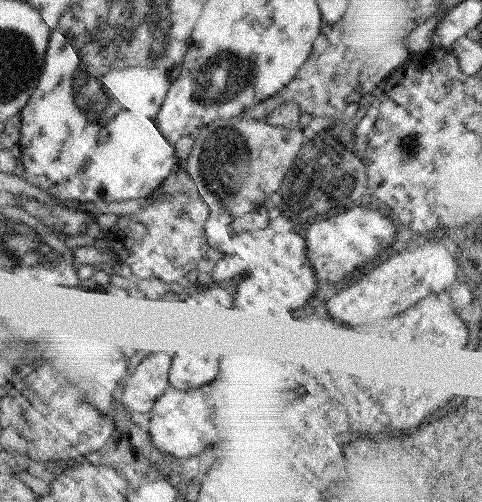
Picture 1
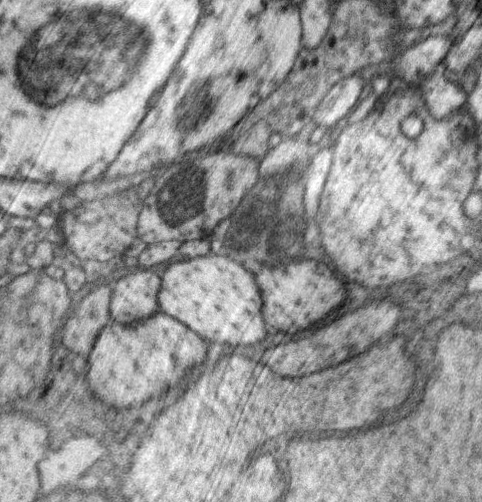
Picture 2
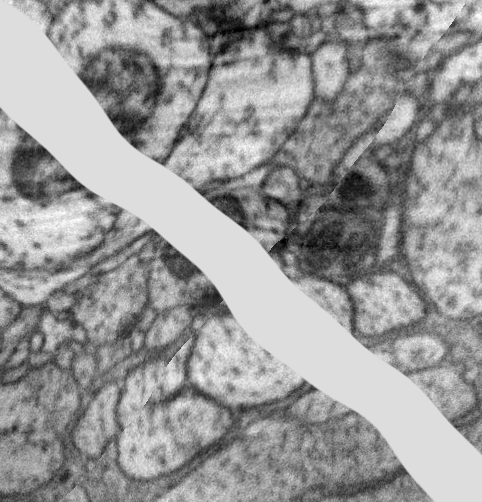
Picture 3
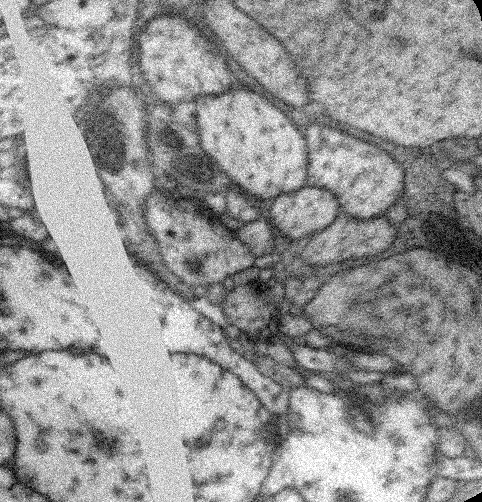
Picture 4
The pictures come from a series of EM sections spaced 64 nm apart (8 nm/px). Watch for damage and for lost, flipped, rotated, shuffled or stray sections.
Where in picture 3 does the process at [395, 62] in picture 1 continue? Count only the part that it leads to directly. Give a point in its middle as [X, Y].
[399, 114]

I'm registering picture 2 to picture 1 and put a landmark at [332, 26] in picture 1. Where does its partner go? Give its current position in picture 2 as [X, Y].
[315, 41]

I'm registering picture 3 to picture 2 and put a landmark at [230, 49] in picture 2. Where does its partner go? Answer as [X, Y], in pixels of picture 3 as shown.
[242, 96]

